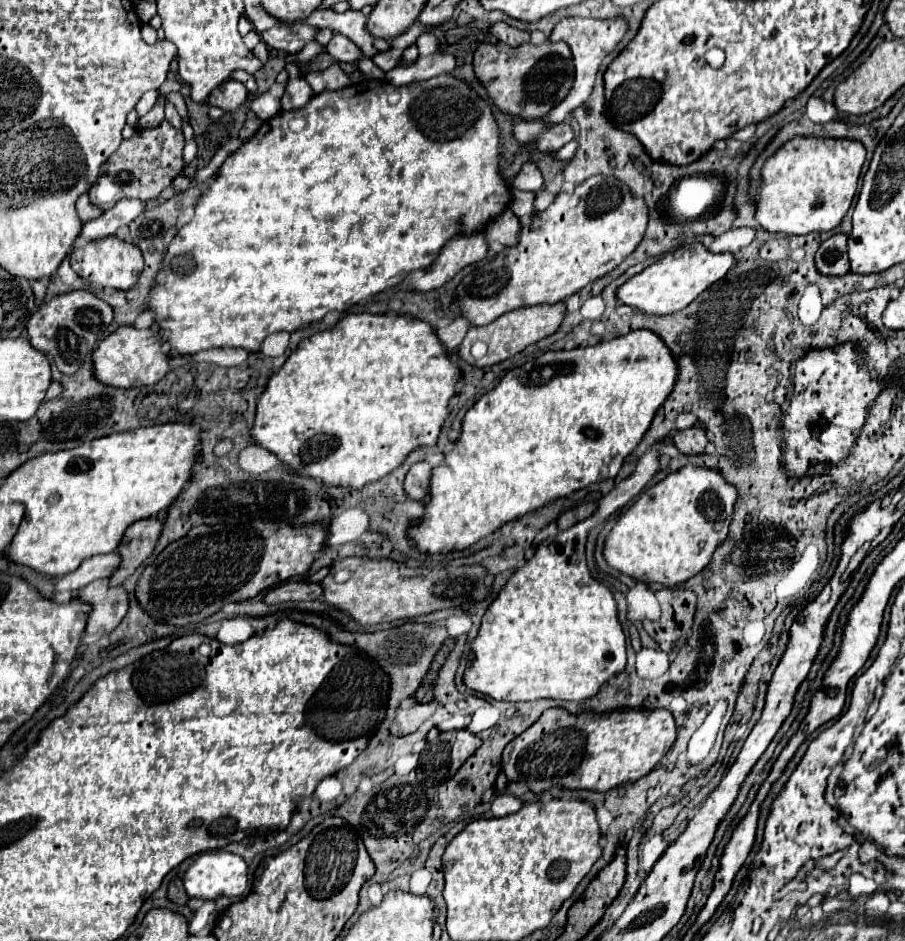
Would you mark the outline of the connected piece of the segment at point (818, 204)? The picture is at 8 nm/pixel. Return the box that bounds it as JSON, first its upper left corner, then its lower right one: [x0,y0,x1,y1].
[756,137,866,235]

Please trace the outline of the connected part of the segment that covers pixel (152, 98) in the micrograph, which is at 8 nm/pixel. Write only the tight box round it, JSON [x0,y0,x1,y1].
[136,91,158,115]

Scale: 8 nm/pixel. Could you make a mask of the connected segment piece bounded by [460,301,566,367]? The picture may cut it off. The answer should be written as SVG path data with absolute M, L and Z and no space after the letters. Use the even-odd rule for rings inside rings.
M560 301L560 303L552 303L552 305L534 305L534 307L524 307L524 309L516 309L516 311L510 311L502 317L498 317L494 323L488 323L488 325L482 325L482 327L470 327L468 329L468 335L466 339L462 341L460 345L460 357L472 365L478 365L478 367L484 367L484 365L494 365L494 363L500 363L504 359L510 359L514 357L516 353L524 351L528 345L544 339L544 337L550 337L558 331L558 327L562 325L566 317L566 305ZM476 341L484 341L488 345L488 353L482 357L482 359L474 359L470 357L470 347L476 343Z

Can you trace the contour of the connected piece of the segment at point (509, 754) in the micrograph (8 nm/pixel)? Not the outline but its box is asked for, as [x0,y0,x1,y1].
[502,709,676,793]

